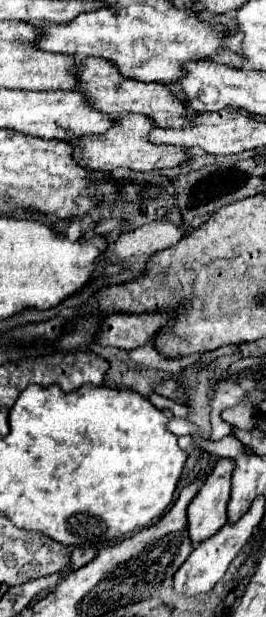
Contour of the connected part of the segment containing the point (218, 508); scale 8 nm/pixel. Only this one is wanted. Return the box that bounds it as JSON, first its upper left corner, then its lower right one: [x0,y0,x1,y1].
[187,459,233,545]

